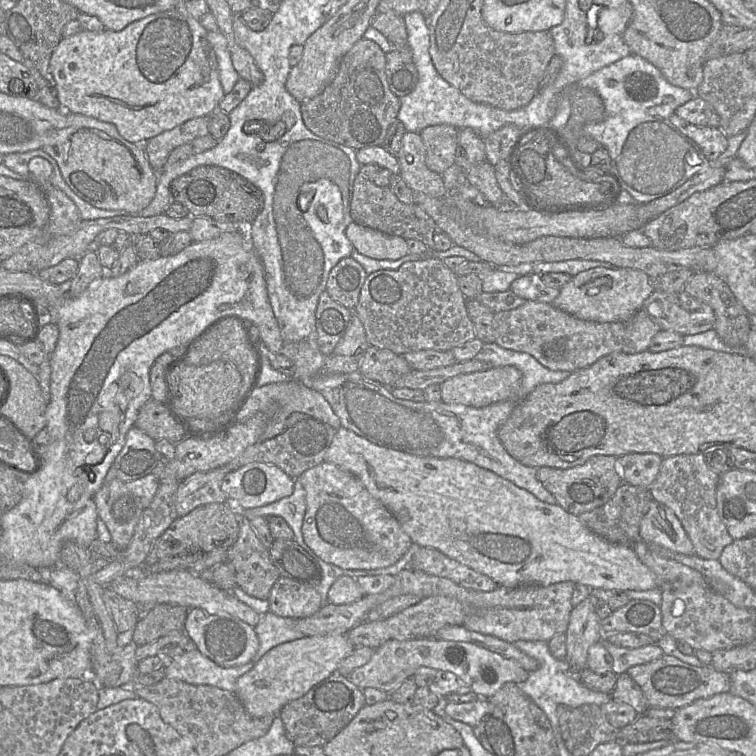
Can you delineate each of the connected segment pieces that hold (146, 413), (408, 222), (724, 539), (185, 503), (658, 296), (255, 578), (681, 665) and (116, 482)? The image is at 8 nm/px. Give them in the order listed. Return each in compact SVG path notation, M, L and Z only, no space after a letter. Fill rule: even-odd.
M152 399L140 409L135 426L155 441L166 439L177 444L182 437L181 426L172 419L161 402Z
M358 173L350 202L350 214L357 224L370 227L388 235L407 239L416 239L434 250L433 236L437 230L434 220L417 204L404 204L389 186L380 187L371 182L362 173Z
M704 453L680 454L663 458L659 472L648 488L653 500L666 505L674 512L693 544L694 555L704 559L719 559L723 549L734 540L717 511L716 488L720 475L708 467Z
M223 466L196 472L180 481L174 500L177 517L187 515L200 505L227 503L228 497L221 490L221 482L229 472Z
M654 290L642 310L661 330L674 331L682 336L705 332L715 323L713 309L685 291Z
M239 510L239 534L227 551L227 561L235 569L237 585L248 595L268 599L280 575L273 565L269 550L261 543L250 520Z
M665 654L652 662L633 666L626 673L640 687L650 708L678 710L730 689L730 673L717 671L711 665L695 667Z
M118 478L105 483L94 497L99 519L106 525L111 542L125 549L143 512L139 498Z

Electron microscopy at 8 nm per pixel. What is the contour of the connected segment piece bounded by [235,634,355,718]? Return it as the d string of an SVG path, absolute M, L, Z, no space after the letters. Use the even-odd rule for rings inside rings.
M347 634L304 636L277 645L266 652L251 670L236 681L235 695L253 717L277 716L288 702L337 671L341 661L354 650Z

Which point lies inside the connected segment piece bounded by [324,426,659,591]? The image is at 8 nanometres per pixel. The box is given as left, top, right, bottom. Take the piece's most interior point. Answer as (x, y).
(472, 515)

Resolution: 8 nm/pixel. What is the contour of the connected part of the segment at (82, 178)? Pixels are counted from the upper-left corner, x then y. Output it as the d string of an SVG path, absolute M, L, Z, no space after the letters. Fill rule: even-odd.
M66 113L67 127L49 133L41 150L57 162L70 189L96 208L127 213L146 208L156 194L159 174L150 165L145 149L125 140L111 123Z

